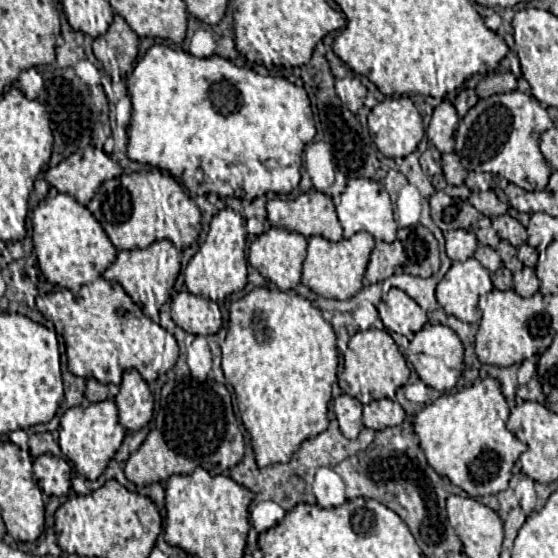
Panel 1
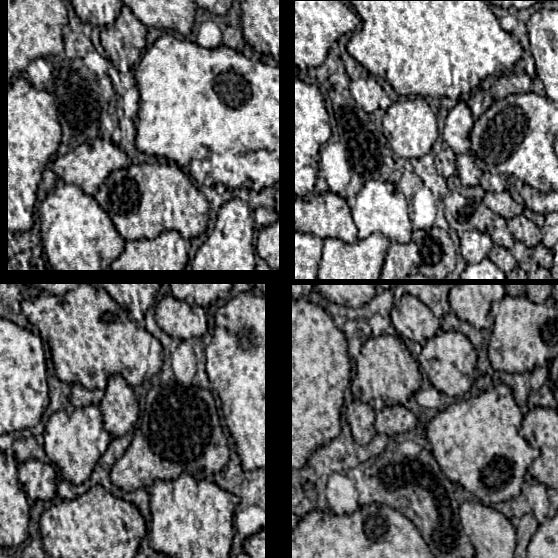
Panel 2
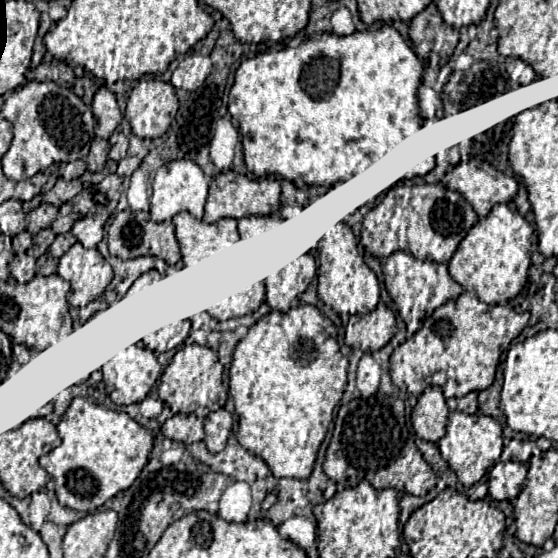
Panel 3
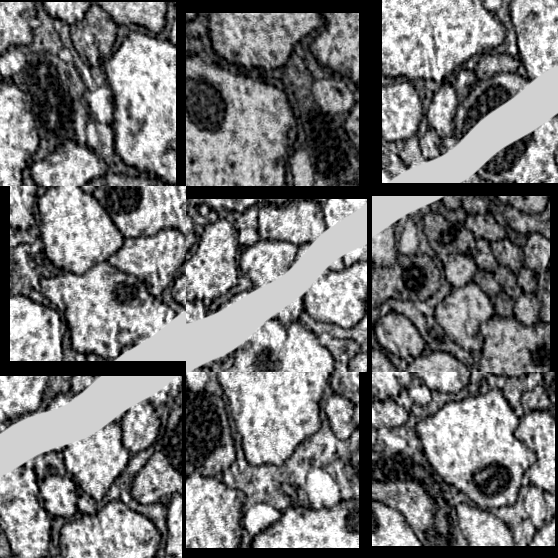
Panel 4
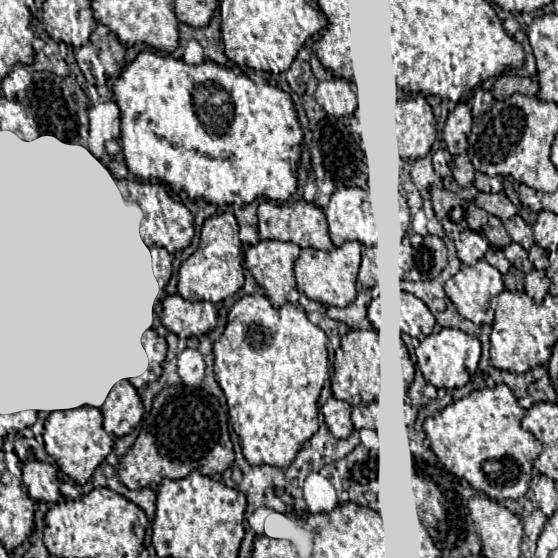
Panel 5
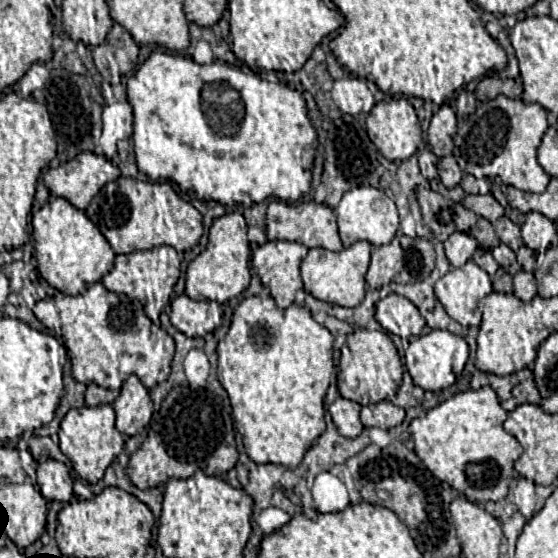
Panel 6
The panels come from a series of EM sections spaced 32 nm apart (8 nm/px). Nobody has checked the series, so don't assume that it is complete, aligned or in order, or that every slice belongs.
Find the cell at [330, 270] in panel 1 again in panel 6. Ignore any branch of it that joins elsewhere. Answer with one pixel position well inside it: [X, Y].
[339, 279]

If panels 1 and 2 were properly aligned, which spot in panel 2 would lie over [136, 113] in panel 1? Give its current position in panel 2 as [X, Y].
[144, 103]

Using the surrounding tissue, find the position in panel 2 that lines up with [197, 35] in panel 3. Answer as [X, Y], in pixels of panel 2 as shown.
[362, 59]

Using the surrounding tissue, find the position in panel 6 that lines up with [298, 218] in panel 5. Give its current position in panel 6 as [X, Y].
[308, 217]

